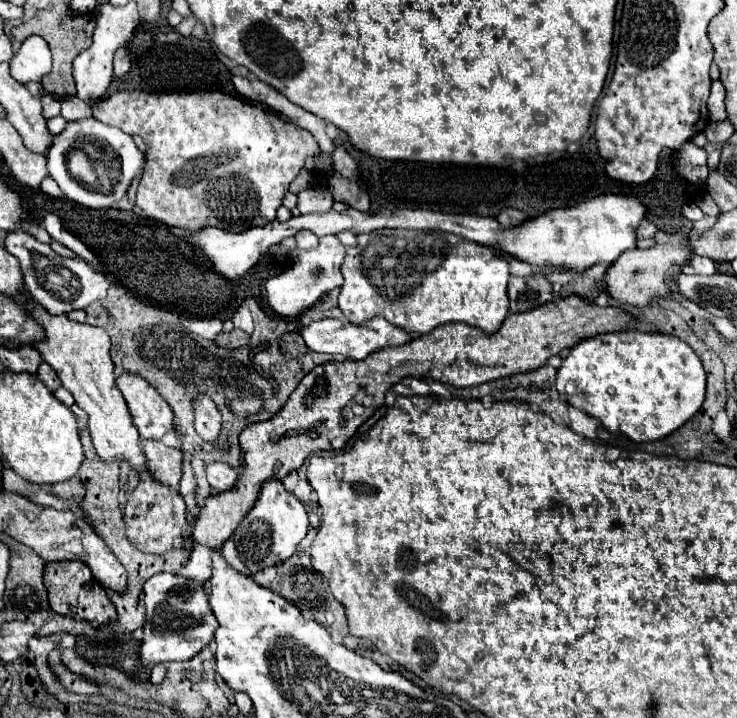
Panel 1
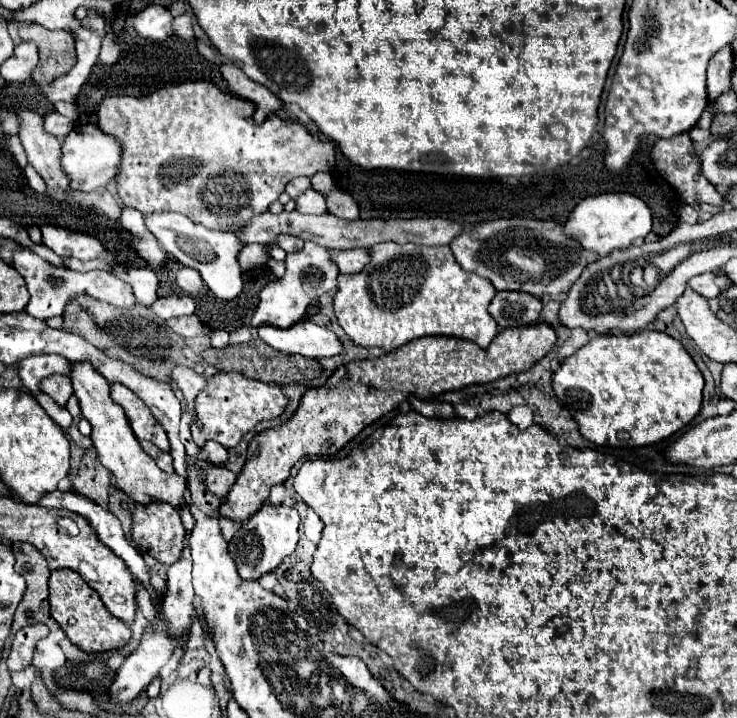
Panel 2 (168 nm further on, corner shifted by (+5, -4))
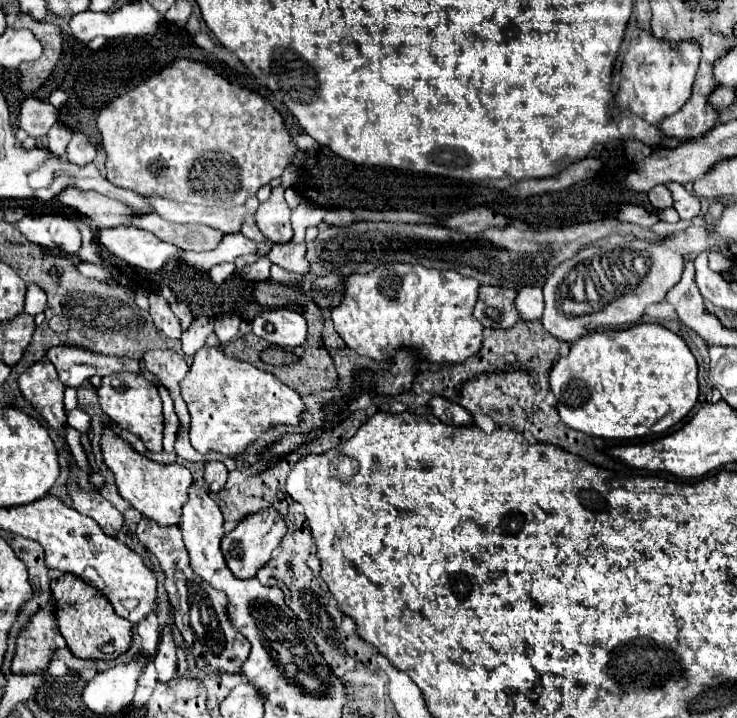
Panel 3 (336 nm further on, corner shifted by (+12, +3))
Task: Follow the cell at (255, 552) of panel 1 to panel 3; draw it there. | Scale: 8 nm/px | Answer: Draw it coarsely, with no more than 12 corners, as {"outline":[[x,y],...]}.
{"outline":[[274,506],[222,538],[236,578],[252,578],[288,532]]}

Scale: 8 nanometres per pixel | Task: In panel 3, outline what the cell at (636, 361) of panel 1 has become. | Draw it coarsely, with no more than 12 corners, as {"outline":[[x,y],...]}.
{"outline":[[660,324],[594,332],[550,370],[568,428],[662,434],[696,358]]}

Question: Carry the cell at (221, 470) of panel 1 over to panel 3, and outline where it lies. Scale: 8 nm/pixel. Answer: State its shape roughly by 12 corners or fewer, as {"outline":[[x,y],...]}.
{"outline":[[206,462],[204,480],[220,492],[228,470],[222,462]]}

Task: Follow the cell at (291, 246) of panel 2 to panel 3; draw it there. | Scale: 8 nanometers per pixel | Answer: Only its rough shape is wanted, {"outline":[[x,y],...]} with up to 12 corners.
{"outline":[[272,188],[256,224],[272,242],[290,228],[284,190]]}

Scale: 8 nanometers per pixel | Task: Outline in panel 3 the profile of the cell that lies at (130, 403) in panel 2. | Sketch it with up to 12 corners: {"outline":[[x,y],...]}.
{"outline":[[130,372],[102,378],[98,400],[116,426],[162,450],[162,400]]}

